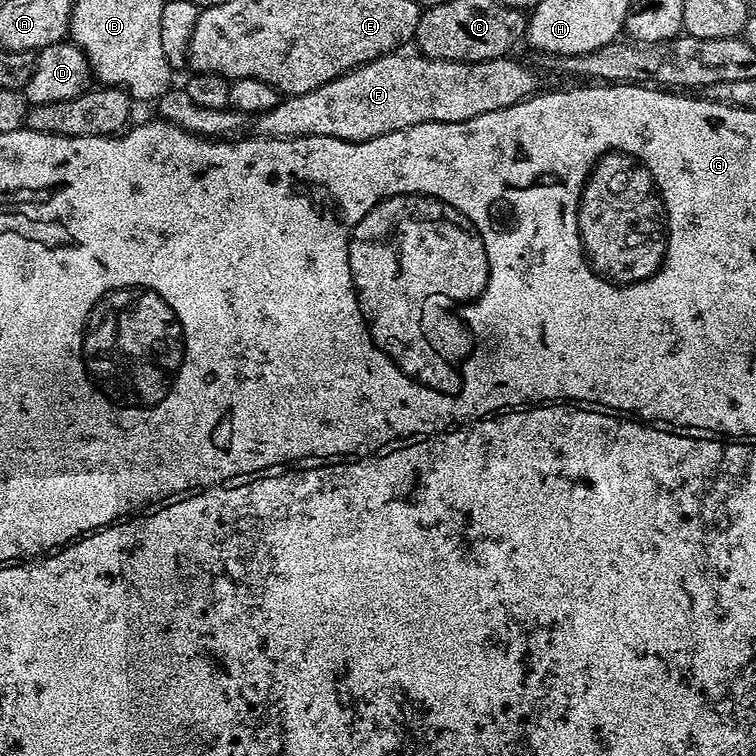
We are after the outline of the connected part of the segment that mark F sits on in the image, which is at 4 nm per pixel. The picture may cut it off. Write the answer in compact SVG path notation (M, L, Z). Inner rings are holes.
M413 54L383 56L374 62L366 62L330 82L310 90L306 94L284 96L274 110L255 117L254 129L257 136L269 136L285 140L299 136L325 136L339 140L373 140L394 130L406 130L426 122L466 122L478 118L478 114L490 114L490 110L502 110L514 106L541 91L542 84L532 68L519 64L513 58L483 60L482 62L454 62L453 60L432 60L429 56Z

